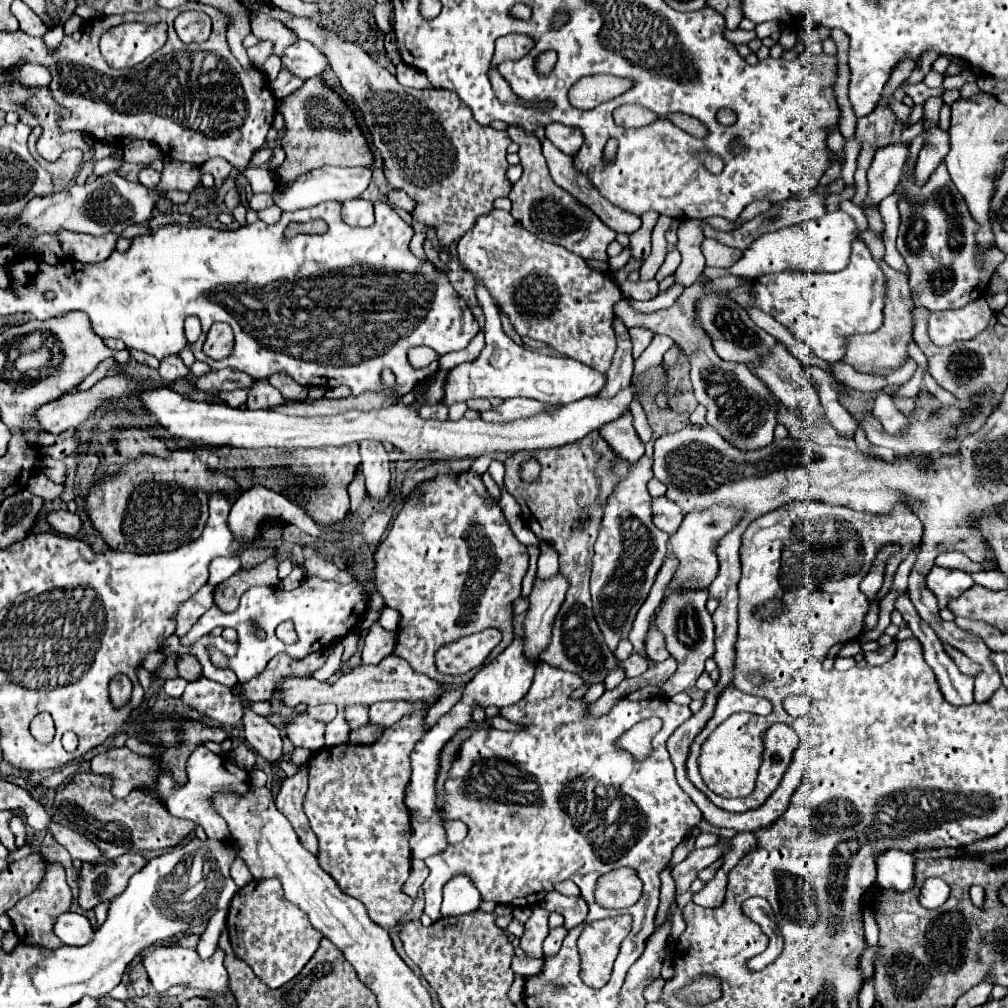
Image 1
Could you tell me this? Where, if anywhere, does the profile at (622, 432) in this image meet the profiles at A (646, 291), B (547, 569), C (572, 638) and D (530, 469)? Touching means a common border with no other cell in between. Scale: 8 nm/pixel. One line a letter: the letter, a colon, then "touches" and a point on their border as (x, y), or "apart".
A: apart
B: apart
C: touches (610, 450)
D: apart

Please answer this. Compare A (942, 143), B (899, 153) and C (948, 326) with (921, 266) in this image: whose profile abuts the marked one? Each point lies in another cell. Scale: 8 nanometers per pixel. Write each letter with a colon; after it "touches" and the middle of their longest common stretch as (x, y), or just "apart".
A: touches (929, 174)
B: touches (900, 176)
C: touches (958, 307)

